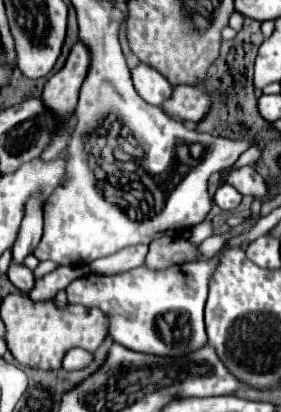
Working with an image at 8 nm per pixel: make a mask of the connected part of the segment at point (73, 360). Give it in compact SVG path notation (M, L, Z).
M75 348L75 350L67 352L67 356L63 360L63 368L65 370L81 370L81 368L87 368L91 362L93 362L93 354L91 352Z

